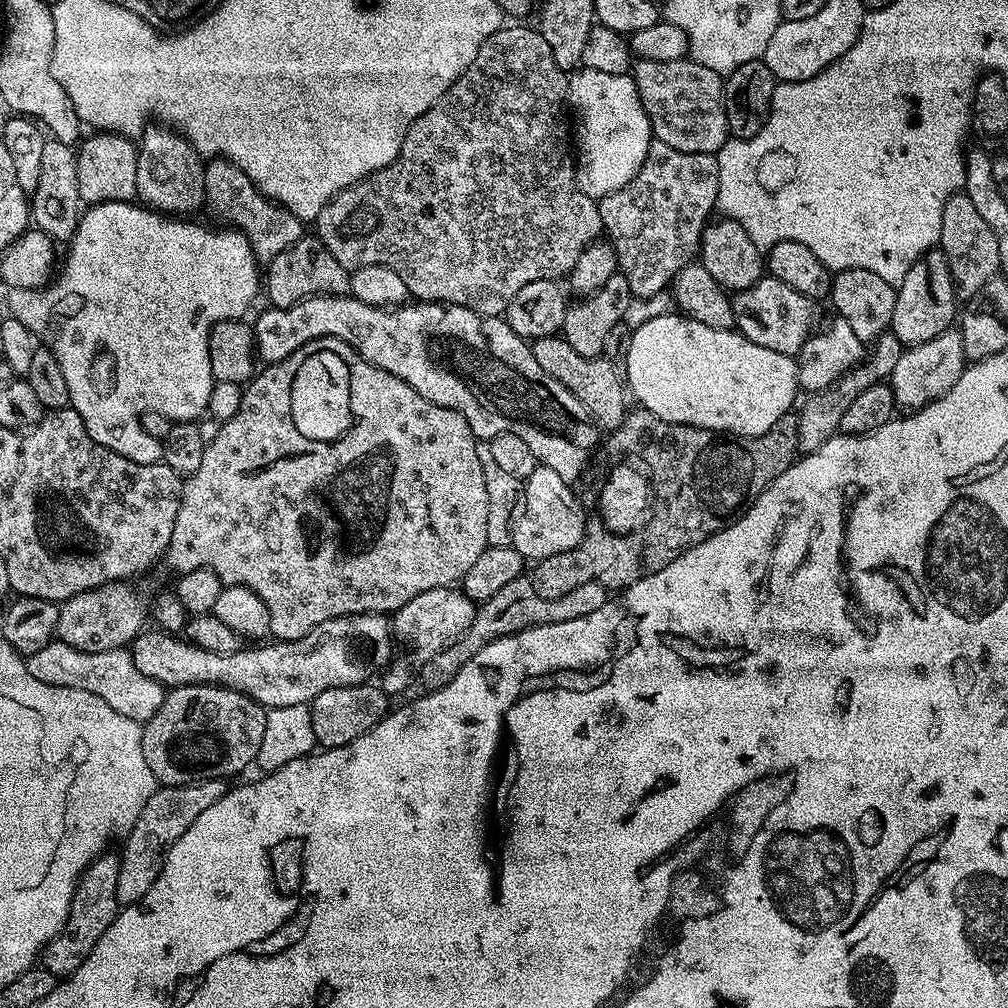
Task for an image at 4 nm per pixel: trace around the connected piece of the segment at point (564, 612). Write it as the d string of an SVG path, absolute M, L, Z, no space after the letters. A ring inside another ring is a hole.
M527 575L514 578L514 582L506 582L506 586L498 590L498 594L494 594L477 607L474 622L470 630L466 630L466 634L462 634L450 646L446 646L438 654L434 654L419 665L420 680L428 690L445 688L456 677L458 670L462 670L462 666L466 666L466 662L470 662L470 658L474 658L474 654L482 650L482 646L534 626L570 622L570 618L586 618L594 614L594 610L606 606L608 599L610 599L609 589L598 582L586 582L586 586L578 586L578 590L570 590L570 594L562 594L562 598L542 598L542 594L534 590L531 579Z

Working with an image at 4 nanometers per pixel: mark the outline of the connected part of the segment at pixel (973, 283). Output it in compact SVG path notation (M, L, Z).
M954 195L946 202L942 210L942 230L938 247L946 254L957 297L977 296L982 286L986 286L986 282L993 280L999 273L998 238L994 238L994 230L986 226L982 214L978 214L974 202L970 202L966 195Z

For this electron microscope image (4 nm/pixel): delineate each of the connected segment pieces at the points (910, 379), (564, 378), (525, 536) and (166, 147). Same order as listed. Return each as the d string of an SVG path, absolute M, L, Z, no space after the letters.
M955 327L947 328L930 342L907 347L899 356L888 379L897 407L906 412L916 411L941 397L958 382L966 367L966 361L961 334Z
M560 334L538 338L531 341L531 345L534 362L538 362L538 366L542 366L542 370L546 370L550 378L554 378L554 382L562 382L562 386L566 386L566 390L570 390L570 394L574 394L574 398L582 402L584 412L593 416L589 417L597 428L610 434L615 428L622 426L630 411L630 396L621 369L616 369L616 364L611 359L578 354L578 350L574 350L574 346L570 346L570 342L566 342Z
M543 466L536 467L524 481L526 510L522 510L522 519L514 530L512 547L524 556L525 561L545 560L550 554L562 554L582 542L586 531L584 508L572 488L569 481L558 478L554 470Z
M158 122L149 123L138 138L137 201L152 211L175 216L194 214L205 203L204 162L187 139Z

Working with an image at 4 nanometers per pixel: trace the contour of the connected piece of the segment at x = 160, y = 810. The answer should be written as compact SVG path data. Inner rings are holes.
M205 780L203 784L183 784L169 788L157 787L154 794L150 794L150 802L142 806L142 814L138 814L138 822L129 830L123 841L124 852L119 853L120 869L118 870L118 898L122 906L137 904L149 892L150 886L158 878L169 850L190 830L190 822L206 810L218 798L222 798L226 791L224 780Z

